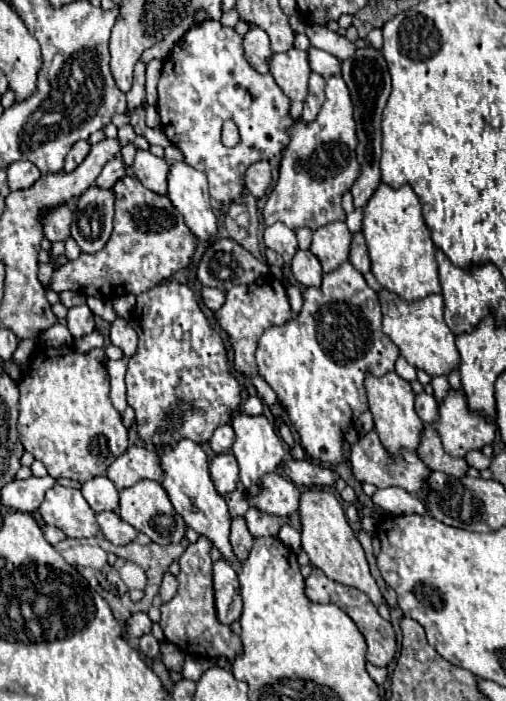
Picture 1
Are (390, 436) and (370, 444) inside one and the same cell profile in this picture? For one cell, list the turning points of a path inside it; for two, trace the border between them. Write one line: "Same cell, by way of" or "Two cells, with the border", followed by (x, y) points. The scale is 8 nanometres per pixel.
Two cells, with the border (374, 429), (377, 431), (383, 446), (393, 456), (402, 449), (416, 451)

